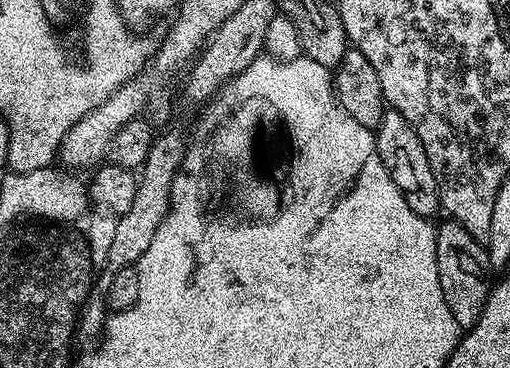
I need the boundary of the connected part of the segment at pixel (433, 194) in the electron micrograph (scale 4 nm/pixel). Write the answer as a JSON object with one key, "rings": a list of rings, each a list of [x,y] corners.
{"rings":[[[390,108],[384,109],[373,134],[373,145],[379,153],[379,162],[385,164],[387,177],[393,180],[397,188],[401,188],[403,200],[409,204],[409,208],[413,208],[417,216],[428,220],[434,219],[434,214],[440,213],[441,210],[437,180],[429,168],[429,156],[425,156],[425,148],[421,140],[417,140],[417,132],[413,132],[409,120],[405,120],[401,112]]]}

